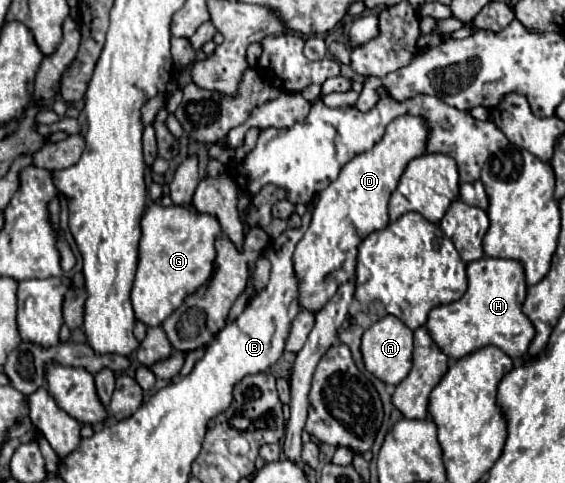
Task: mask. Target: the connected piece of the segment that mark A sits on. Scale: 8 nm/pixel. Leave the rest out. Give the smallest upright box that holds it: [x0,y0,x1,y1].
[362,316,414,384]

